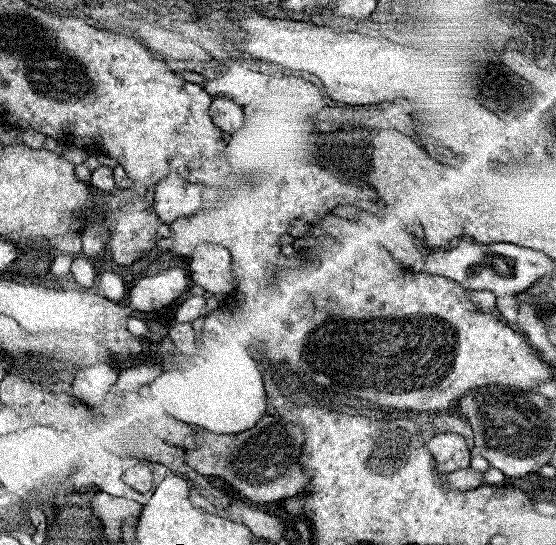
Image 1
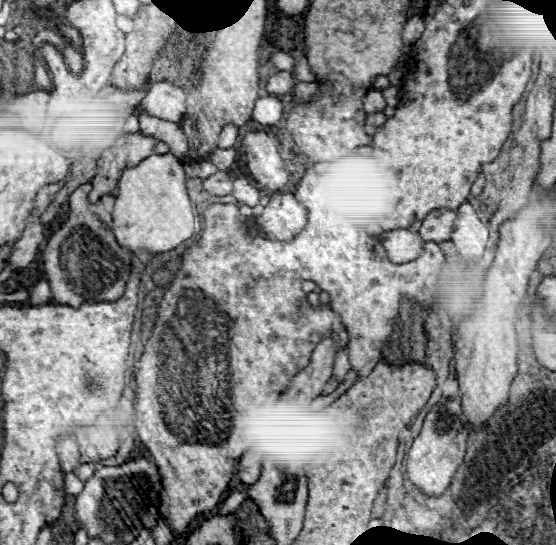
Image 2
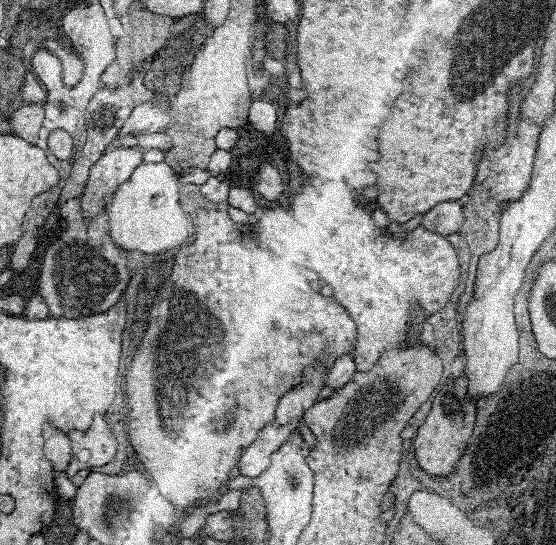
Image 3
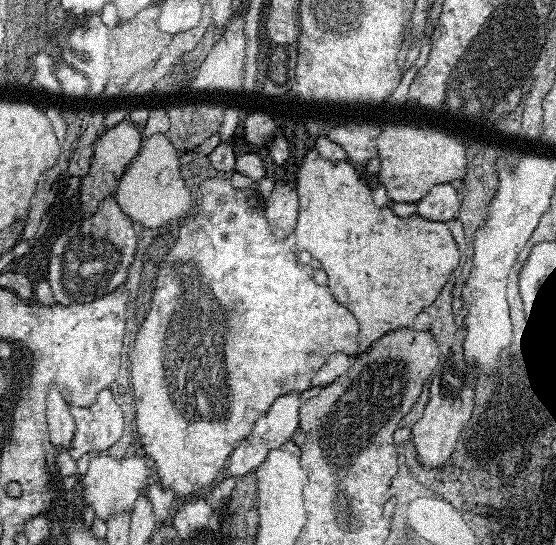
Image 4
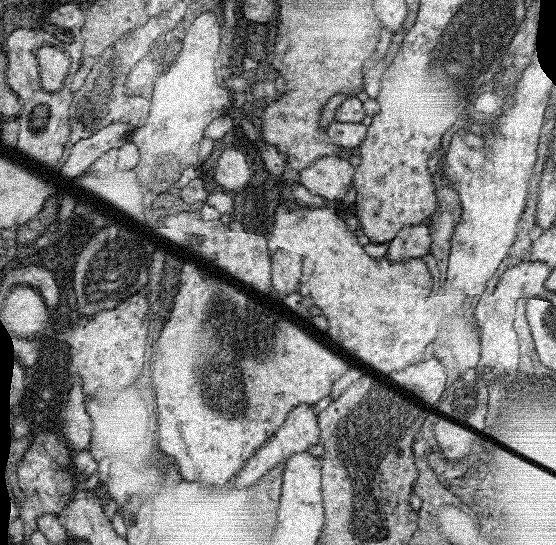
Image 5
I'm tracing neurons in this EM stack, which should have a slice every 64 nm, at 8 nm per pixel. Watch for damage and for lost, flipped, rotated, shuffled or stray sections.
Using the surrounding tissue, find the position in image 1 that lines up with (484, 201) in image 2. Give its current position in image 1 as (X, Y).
(204, 70)

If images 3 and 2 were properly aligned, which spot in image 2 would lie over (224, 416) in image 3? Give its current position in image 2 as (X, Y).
(222, 426)

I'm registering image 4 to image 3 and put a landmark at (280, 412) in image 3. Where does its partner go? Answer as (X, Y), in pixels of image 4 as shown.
(276, 407)

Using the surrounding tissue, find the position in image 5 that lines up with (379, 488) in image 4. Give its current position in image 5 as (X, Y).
(400, 490)

